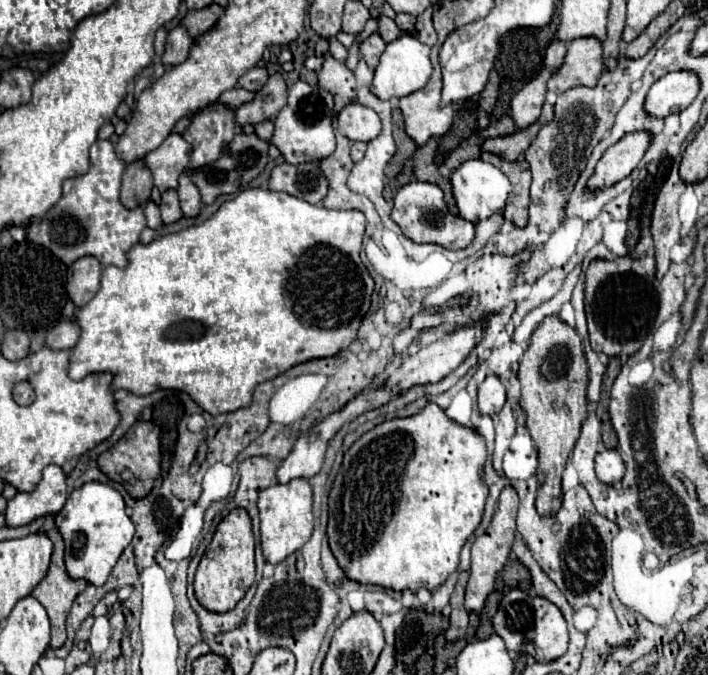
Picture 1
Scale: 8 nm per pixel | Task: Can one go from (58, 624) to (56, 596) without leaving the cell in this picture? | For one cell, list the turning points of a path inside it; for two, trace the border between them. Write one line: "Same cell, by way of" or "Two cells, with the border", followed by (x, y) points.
Same cell, by way of (59, 610)

